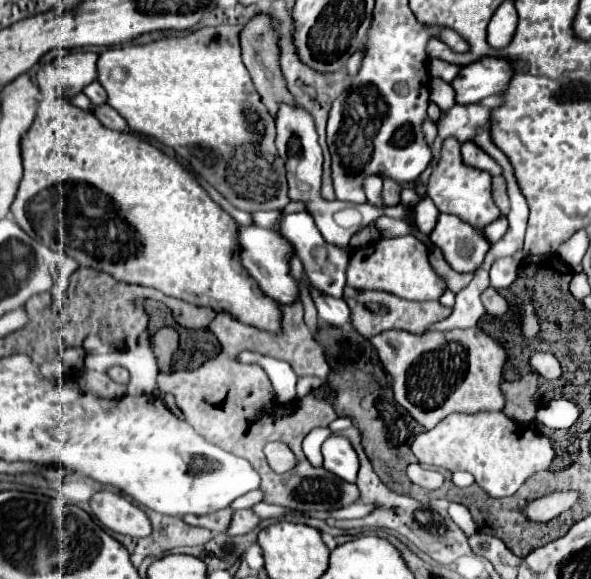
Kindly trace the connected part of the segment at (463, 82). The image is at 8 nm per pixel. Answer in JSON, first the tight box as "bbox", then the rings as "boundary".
{"bbox":[451,58,511,104],"boundary":[[[483,58],[459,70],[451,82],[455,90],[455,104],[475,104],[491,94],[501,94],[509,84],[511,66],[501,58]]]}

